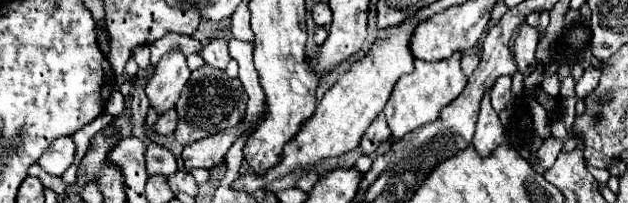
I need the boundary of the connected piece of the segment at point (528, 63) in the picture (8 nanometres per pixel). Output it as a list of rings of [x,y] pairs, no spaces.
[[[524,21],[520,25],[520,31],[518,31],[518,37],[516,37],[516,43],[514,43],[514,57],[516,57],[516,63],[518,63],[518,69],[528,75],[536,69],[538,61],[534,59],[534,51],[536,51],[536,45],[539,43],[539,32],[536,27],[531,27]]]

